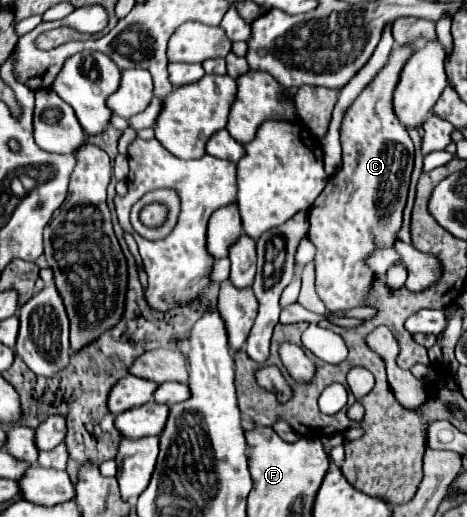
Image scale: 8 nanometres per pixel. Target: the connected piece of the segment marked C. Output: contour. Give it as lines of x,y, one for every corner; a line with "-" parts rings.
395,46
383,70
379,70
345,112
341,124
343,166
309,208
309,240
317,248
315,286
319,298
331,312
363,306
375,278
365,266
365,258
375,244
393,246
397,230
401,228
401,214
413,170
413,142
405,126
397,122
397,114
393,114
393,94
401,68
411,54
411,46

